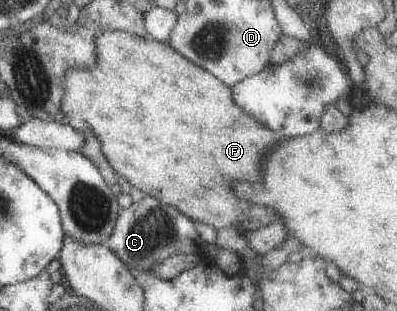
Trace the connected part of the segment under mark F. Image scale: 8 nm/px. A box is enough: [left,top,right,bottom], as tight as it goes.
[60,30,284,233]

